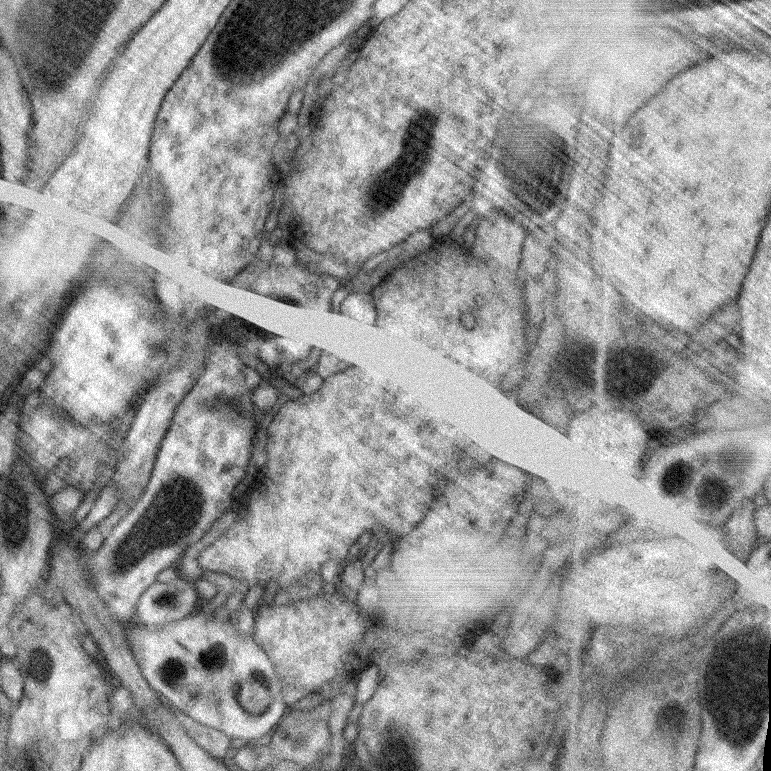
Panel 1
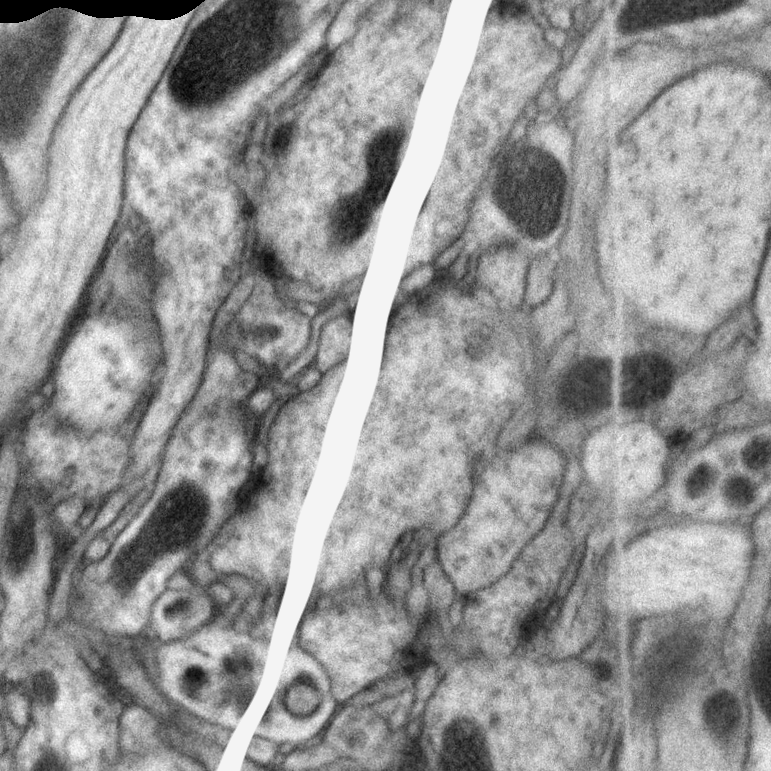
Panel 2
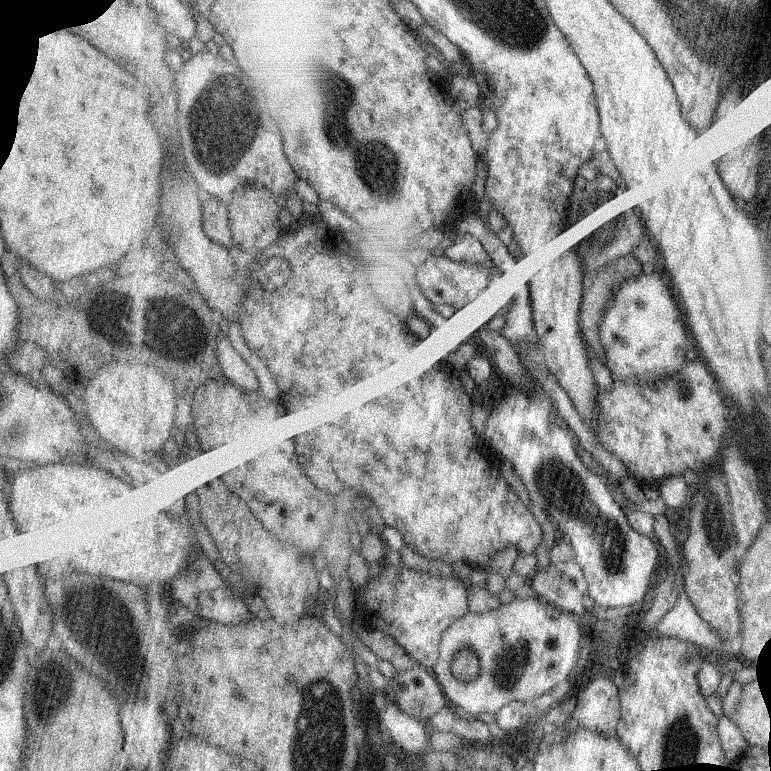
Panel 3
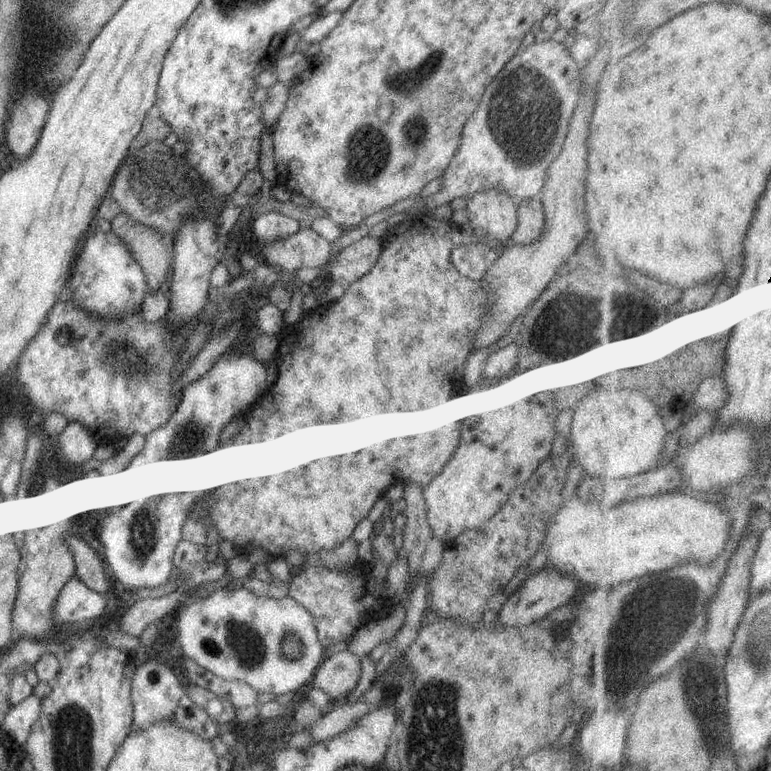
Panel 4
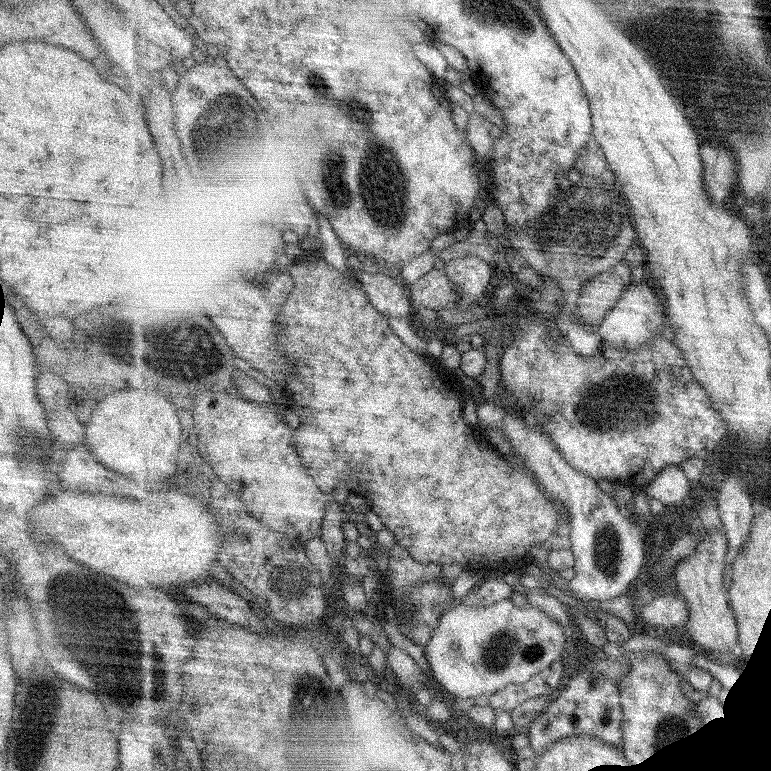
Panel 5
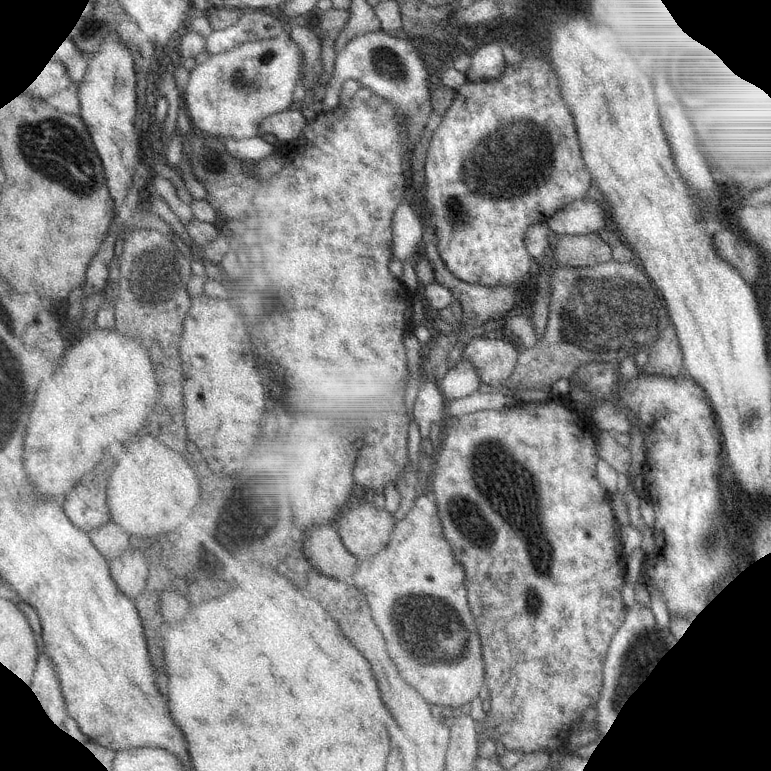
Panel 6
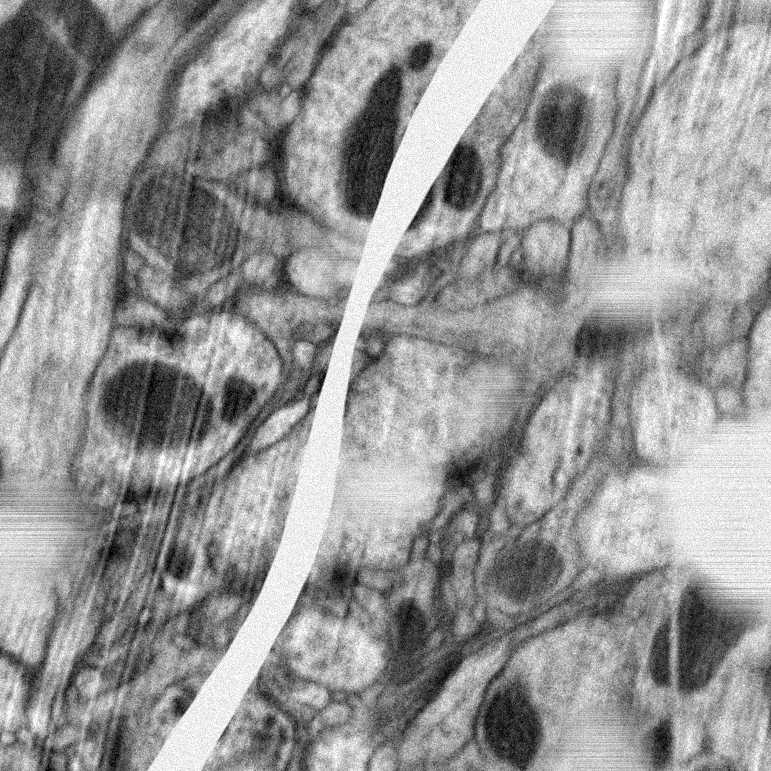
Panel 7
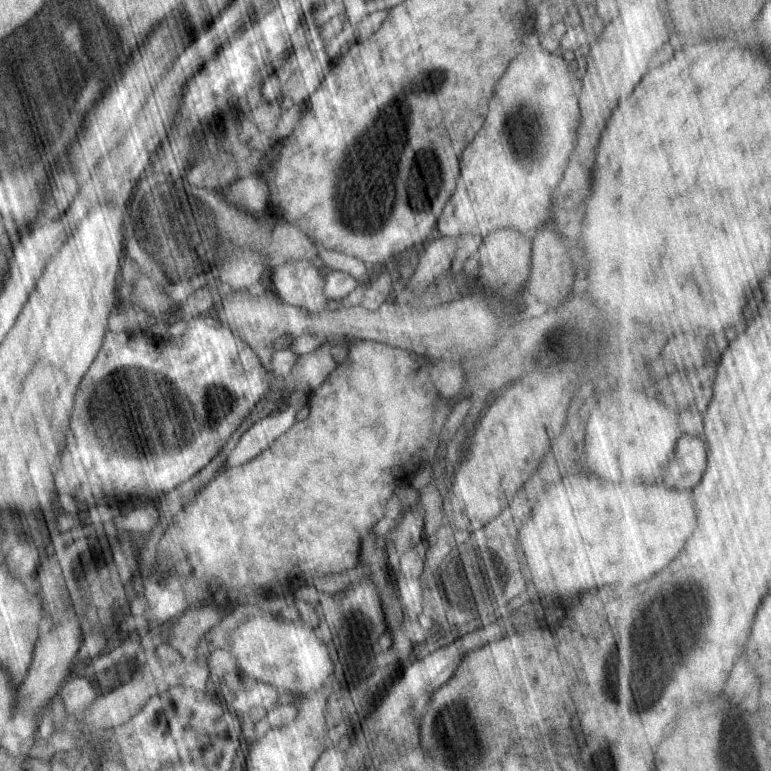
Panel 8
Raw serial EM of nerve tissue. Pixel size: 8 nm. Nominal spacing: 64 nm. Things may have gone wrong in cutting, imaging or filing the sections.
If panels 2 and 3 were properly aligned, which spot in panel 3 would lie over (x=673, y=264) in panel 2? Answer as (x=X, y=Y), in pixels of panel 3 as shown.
(x=83, y=206)

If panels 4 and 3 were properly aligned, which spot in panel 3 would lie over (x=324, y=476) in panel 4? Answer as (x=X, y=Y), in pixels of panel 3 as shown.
(x=433, y=487)

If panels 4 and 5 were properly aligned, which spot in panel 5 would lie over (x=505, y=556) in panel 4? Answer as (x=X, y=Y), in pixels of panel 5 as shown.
(x=243, y=557)

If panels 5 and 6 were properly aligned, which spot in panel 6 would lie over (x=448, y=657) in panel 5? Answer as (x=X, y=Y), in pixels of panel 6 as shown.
(x=208, y=111)

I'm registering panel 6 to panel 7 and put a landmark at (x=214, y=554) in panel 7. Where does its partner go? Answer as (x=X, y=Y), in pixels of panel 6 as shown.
(x=363, y=90)

